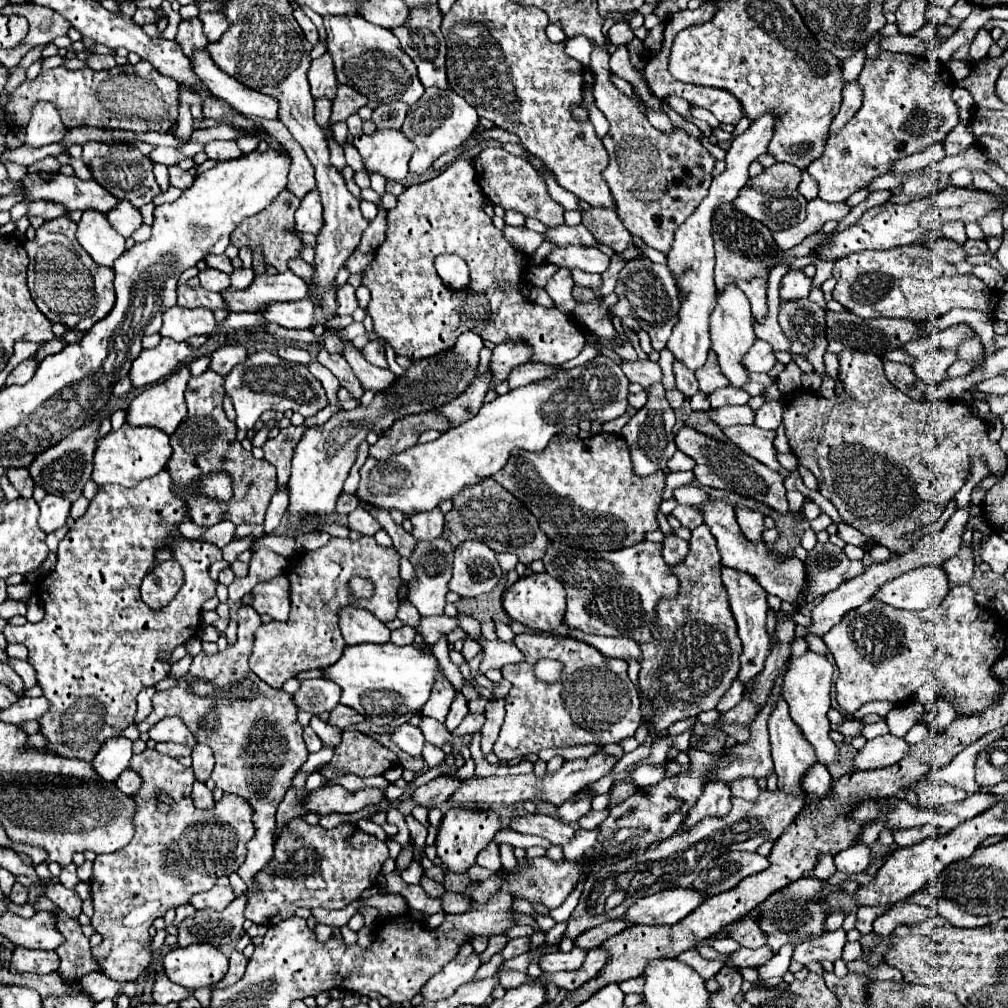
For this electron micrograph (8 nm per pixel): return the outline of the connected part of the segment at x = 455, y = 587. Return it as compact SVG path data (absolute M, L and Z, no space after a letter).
M465 540L455 548L455 566L449 590L463 598L475 598L495 588L503 570L497 564L495 552L483 542Z

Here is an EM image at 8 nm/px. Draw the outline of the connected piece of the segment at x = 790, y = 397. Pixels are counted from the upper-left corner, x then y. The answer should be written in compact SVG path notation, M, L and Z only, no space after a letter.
M843 350L839 354L839 380L843 384L843 396L823 398L807 390L793 390L783 396L783 424L790 447L805 468L809 468L817 482L819 492L833 502L841 518L881 542L891 552L907 552L911 542L903 542L903 536L911 530L921 530L935 522L949 500L961 490L971 476L971 460L979 458L989 468L989 476L1007 472L1007 458L997 442L989 438L989 426L981 420L971 406L957 400L943 400L931 406L929 402L917 402L897 390L883 372L883 362L875 354L857 350Z

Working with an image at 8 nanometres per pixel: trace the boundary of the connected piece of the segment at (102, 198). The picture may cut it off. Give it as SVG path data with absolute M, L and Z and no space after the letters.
M31 174L31 194L25 200L53 200L65 204L69 210L97 208L101 212L111 212L117 206L117 198L109 194L95 180L79 180L73 176L55 174L51 182L43 182L37 174Z

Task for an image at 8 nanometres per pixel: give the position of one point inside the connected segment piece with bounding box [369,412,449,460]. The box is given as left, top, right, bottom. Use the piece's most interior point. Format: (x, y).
(404, 434)

